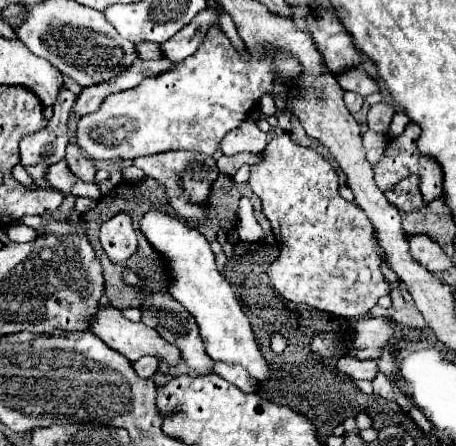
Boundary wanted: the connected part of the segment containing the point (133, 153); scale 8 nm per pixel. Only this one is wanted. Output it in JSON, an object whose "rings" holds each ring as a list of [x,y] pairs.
{"rings":[[[215,25],[199,51],[177,63],[175,69],[159,77],[149,77],[135,89],[105,97],[95,113],[81,117],[77,125],[77,145],[91,159],[137,159],[141,155],[179,149],[211,157],[219,151],[221,139],[237,129],[247,113],[257,107],[263,93],[269,91],[275,95],[277,111],[285,109],[281,95],[287,95],[287,89],[283,87],[283,81],[273,75],[275,69],[293,79],[301,71],[285,53],[271,55],[263,61],[251,57],[249,65],[243,63],[221,27]]]}

